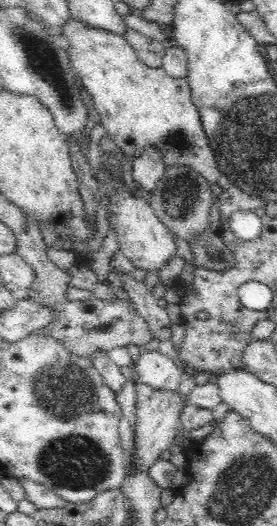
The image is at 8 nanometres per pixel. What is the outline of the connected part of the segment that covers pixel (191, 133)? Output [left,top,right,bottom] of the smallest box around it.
[60,19,221,186]

